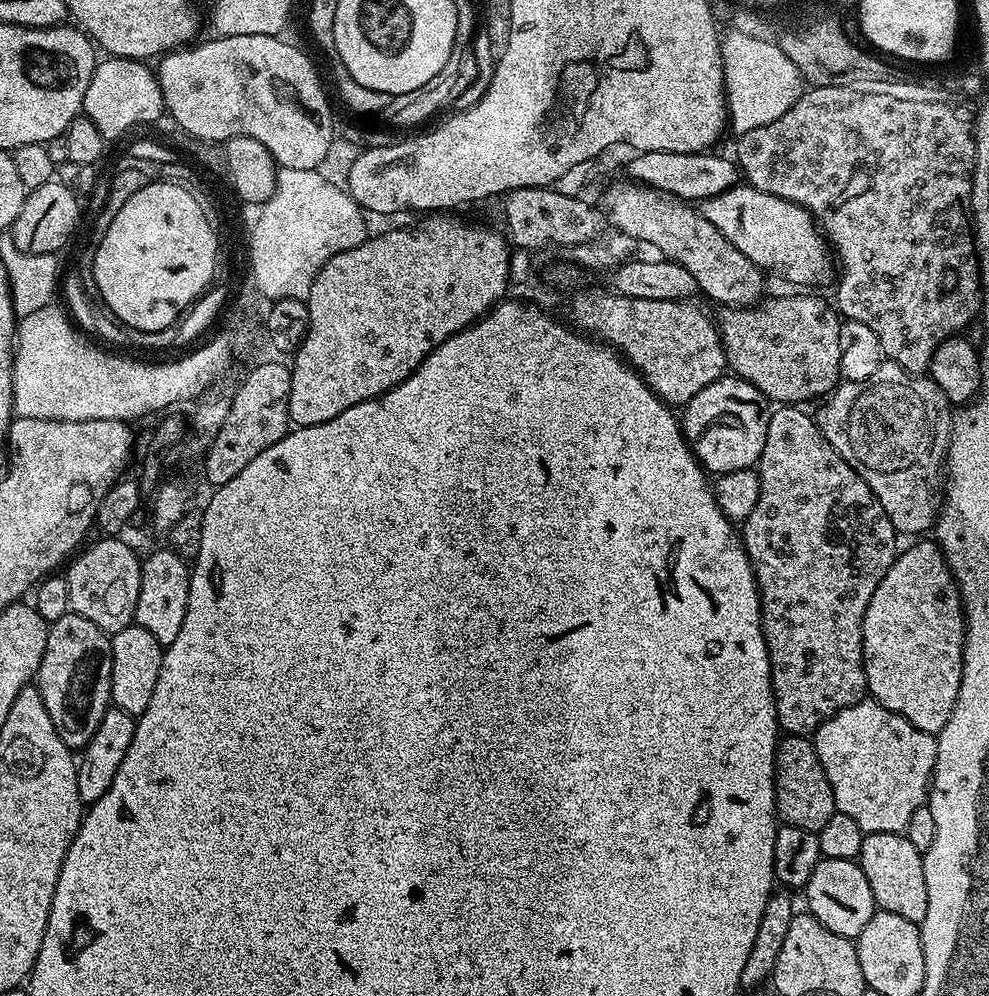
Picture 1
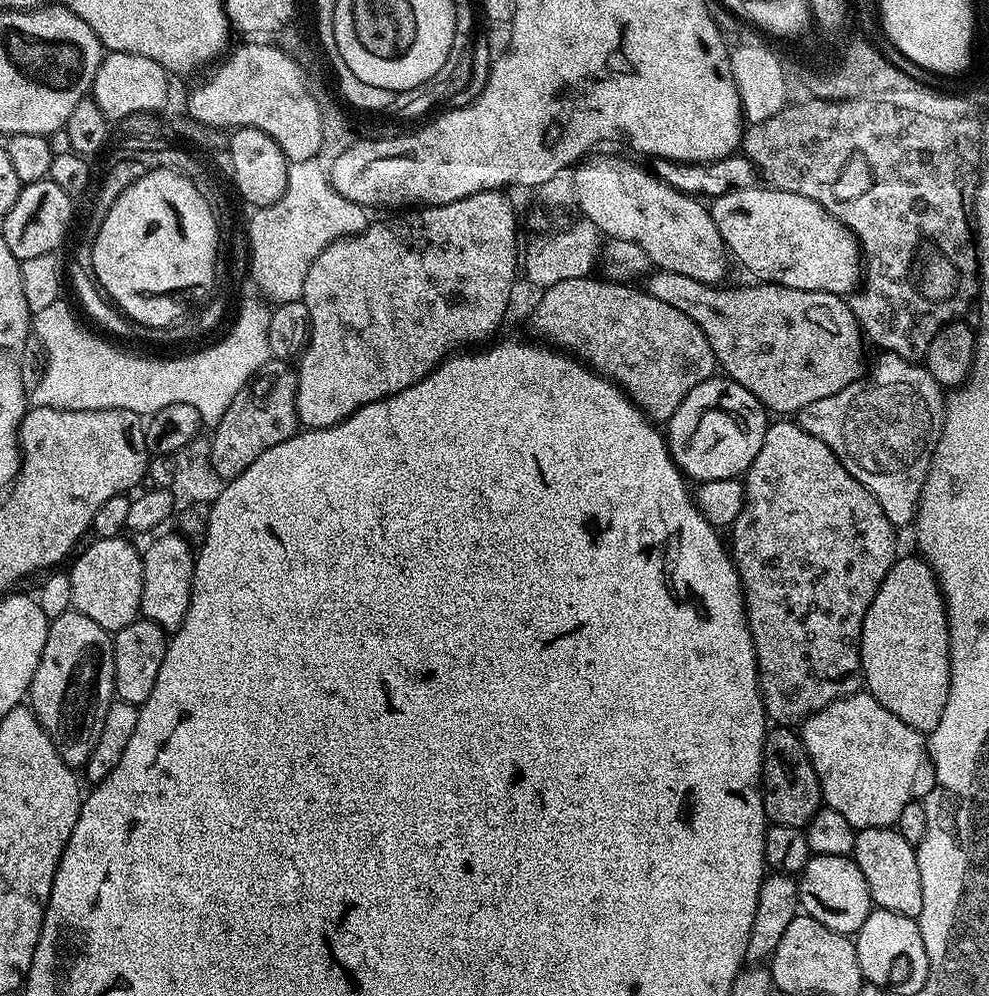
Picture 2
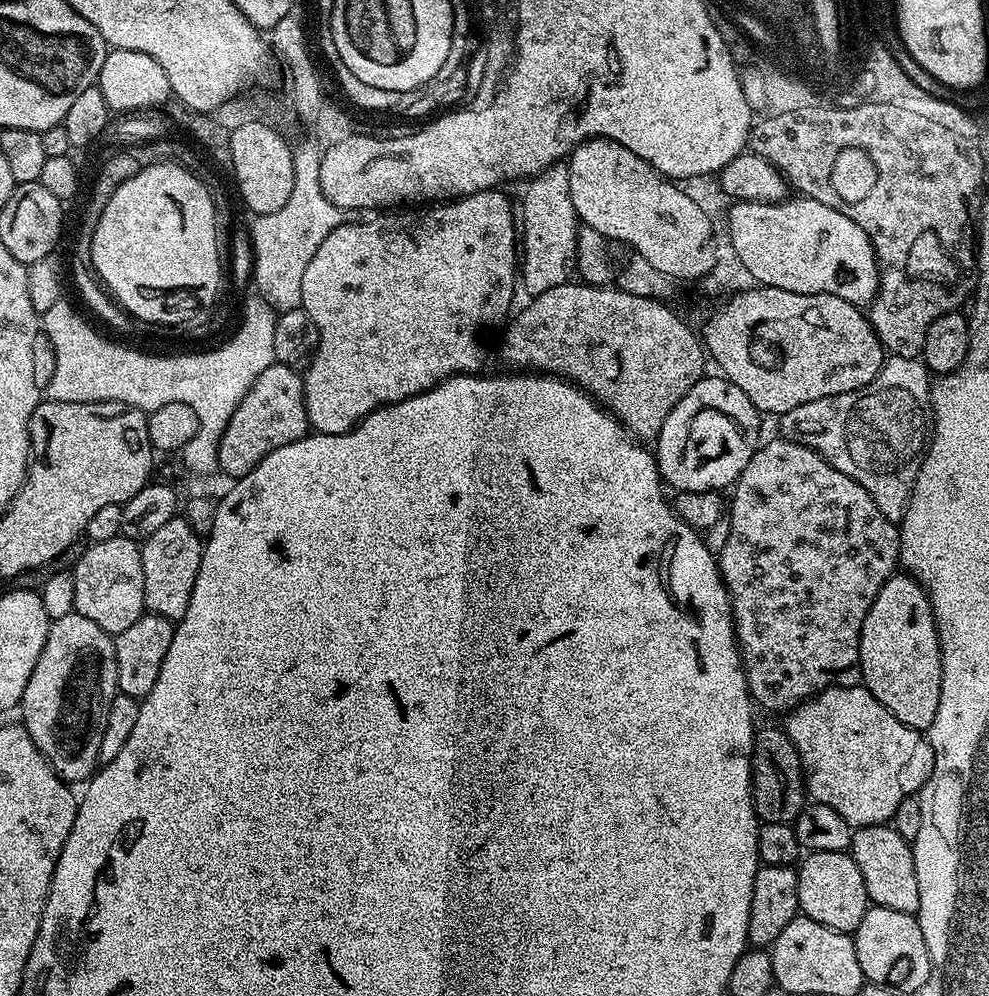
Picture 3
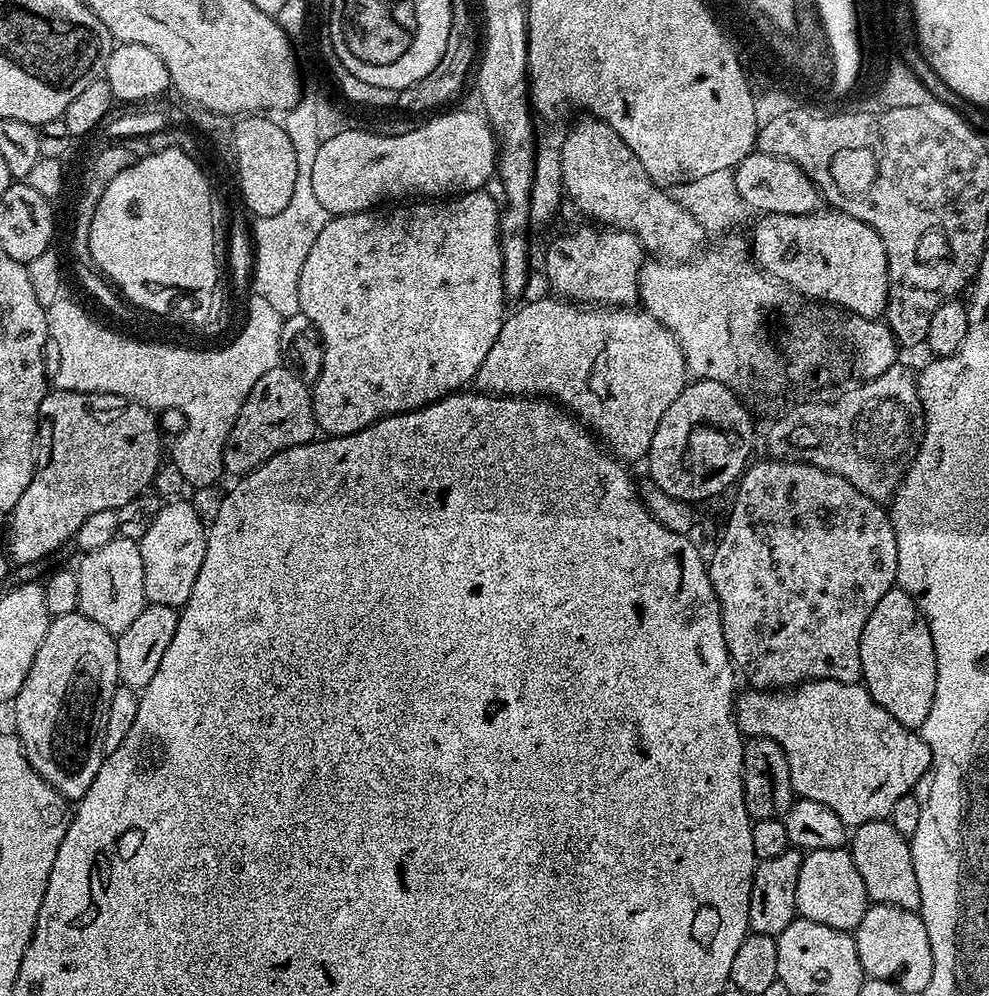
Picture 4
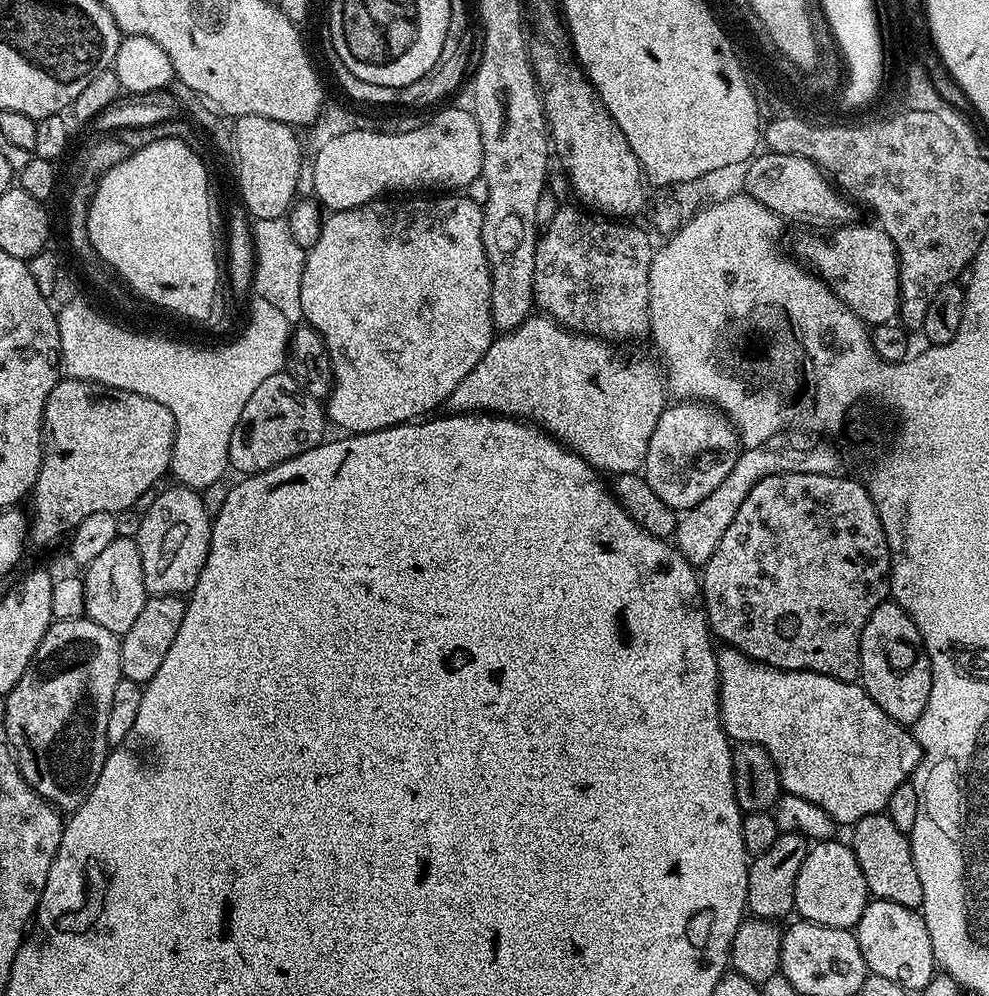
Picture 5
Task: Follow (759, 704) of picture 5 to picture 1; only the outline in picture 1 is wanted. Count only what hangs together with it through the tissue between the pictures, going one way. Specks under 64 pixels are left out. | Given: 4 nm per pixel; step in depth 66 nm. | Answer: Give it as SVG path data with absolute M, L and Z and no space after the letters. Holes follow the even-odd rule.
M865 698L857 704L838 710L814 733L816 753L830 778L830 790L834 790L836 810L854 818L866 834L870 832L898 832L907 829L914 810L925 807L936 765L936 736L918 730L906 718L888 712L876 700Z

